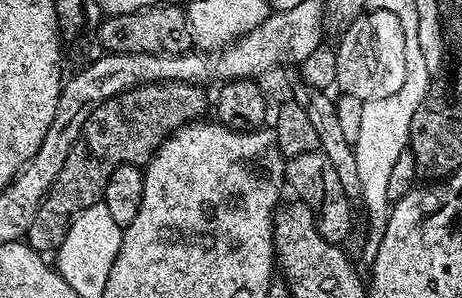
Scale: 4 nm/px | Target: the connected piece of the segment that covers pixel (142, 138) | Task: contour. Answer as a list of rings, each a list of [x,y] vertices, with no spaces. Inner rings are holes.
[[[166,81],[128,89],[92,106],[90,119],[86,119],[78,139],[74,139],[70,147],[70,155],[66,155],[66,163],[62,163],[62,171],[58,171],[58,179],[54,179],[50,191],[42,199],[38,207],[38,215],[34,215],[34,223],[30,223],[26,234],[29,247],[45,255],[59,249],[62,239],[66,239],[66,231],[72,220],[86,207],[101,204],[106,179],[114,175],[119,165],[141,167],[147,165],[148,160],[158,151],[158,147],[162,147],[162,143],[175,129],[181,129],[183,125],[188,125],[191,121],[199,121],[205,116],[204,108],[207,105],[209,108],[210,97],[204,92],[201,86],[190,85],[187,81]]]

